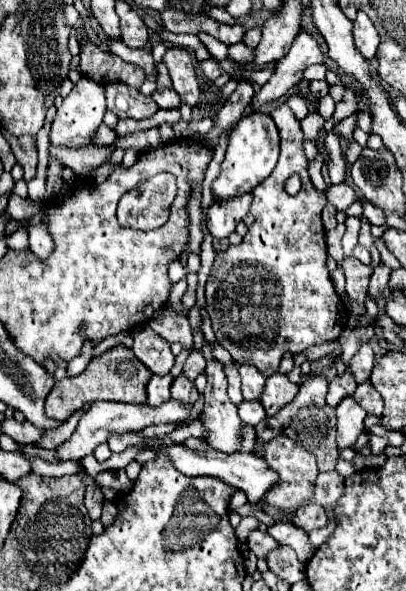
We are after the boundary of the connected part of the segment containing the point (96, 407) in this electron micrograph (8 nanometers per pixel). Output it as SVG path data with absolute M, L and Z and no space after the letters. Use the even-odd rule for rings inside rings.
M170 399L164 405L150 407L150 405L128 405L128 403L116 403L116 401L94 401L90 411L80 419L74 435L58 447L58 457L62 461L66 459L82 459L86 455L92 455L94 449L100 443L106 443L112 433L128 433L128 431L140 431L148 425L160 425L160 423L174 423L182 421L192 413L194 405L180 405L180 401Z

